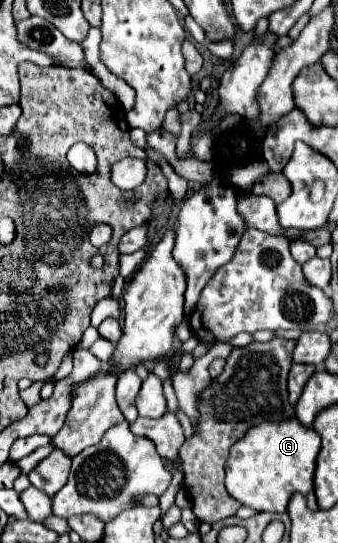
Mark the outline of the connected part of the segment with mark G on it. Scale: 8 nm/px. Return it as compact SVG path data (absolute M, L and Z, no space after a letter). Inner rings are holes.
M297 419L281 423L261 423L247 431L247 435L231 447L227 459L225 487L233 499L255 511L285 513L287 503L295 493L307 497L309 507L315 511L317 501L313 493L315 459L321 449L321 437L315 429L301 425Z

